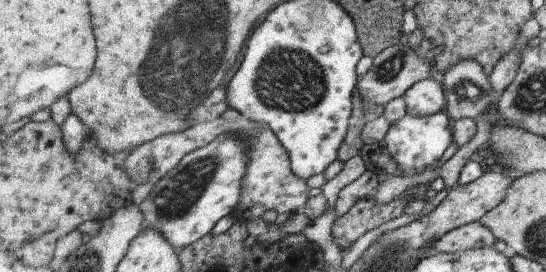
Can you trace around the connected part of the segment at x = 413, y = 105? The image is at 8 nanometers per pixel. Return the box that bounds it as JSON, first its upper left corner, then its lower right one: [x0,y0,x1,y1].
[404,78,449,118]

